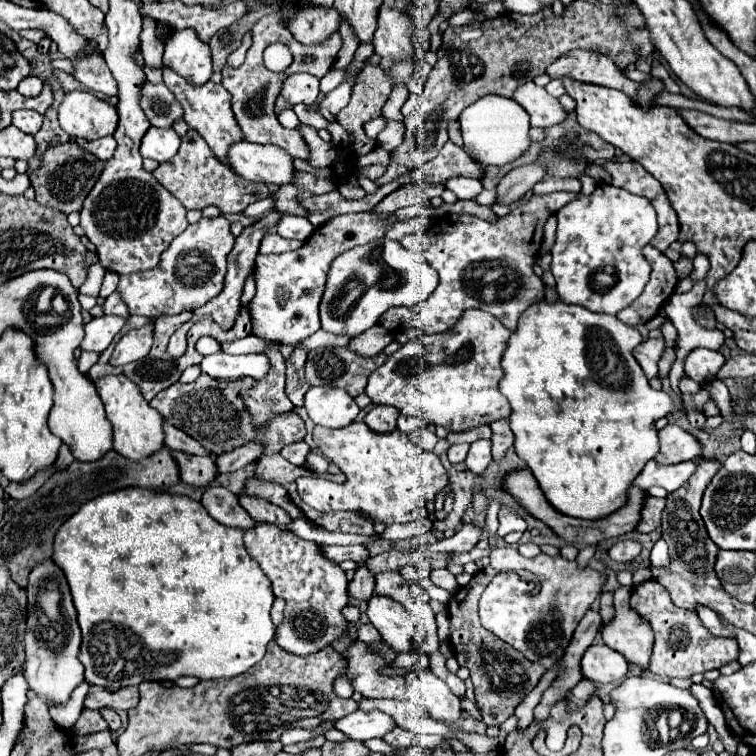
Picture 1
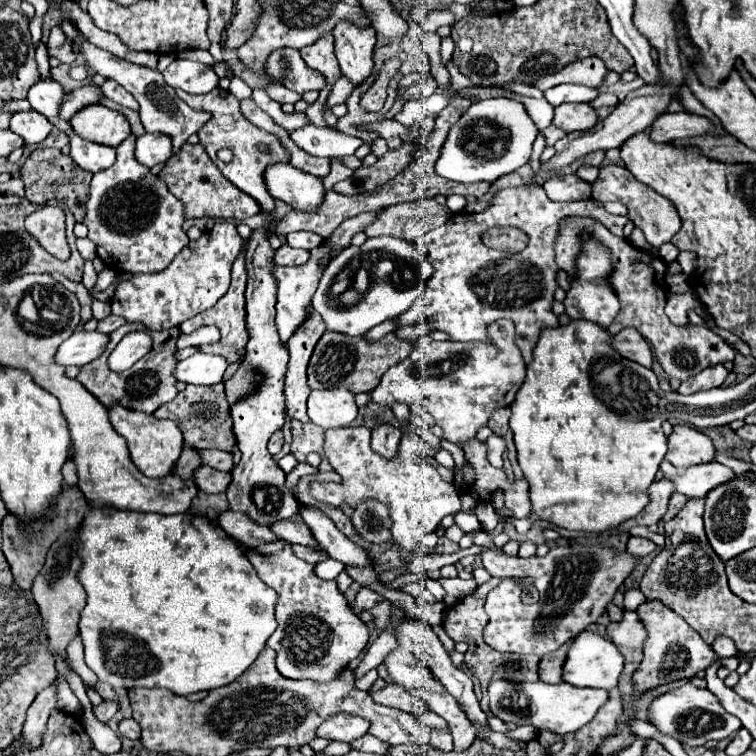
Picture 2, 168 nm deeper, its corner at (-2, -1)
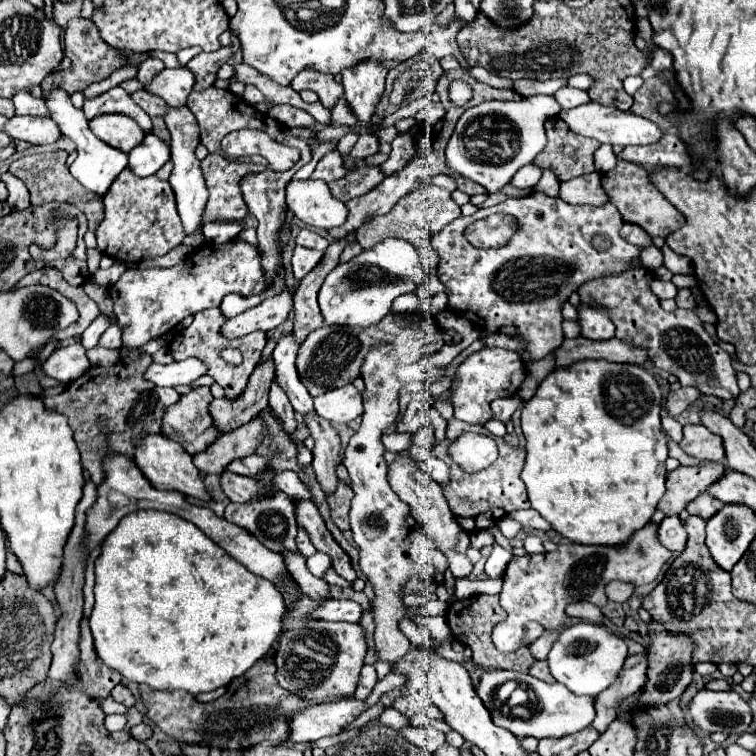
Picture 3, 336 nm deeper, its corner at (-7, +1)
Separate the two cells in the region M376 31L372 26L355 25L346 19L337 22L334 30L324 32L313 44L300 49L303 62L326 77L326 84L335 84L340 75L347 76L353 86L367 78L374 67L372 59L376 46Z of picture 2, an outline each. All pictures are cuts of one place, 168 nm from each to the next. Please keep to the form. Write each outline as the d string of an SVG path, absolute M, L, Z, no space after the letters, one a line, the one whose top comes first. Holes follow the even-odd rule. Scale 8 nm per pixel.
M342 19L337 22L333 35L335 55L342 75L347 76L353 86L359 85L374 67L375 29Z
M333 30L324 32L313 44L300 49L303 62L326 77L326 84L335 84L342 75L335 55L335 36Z

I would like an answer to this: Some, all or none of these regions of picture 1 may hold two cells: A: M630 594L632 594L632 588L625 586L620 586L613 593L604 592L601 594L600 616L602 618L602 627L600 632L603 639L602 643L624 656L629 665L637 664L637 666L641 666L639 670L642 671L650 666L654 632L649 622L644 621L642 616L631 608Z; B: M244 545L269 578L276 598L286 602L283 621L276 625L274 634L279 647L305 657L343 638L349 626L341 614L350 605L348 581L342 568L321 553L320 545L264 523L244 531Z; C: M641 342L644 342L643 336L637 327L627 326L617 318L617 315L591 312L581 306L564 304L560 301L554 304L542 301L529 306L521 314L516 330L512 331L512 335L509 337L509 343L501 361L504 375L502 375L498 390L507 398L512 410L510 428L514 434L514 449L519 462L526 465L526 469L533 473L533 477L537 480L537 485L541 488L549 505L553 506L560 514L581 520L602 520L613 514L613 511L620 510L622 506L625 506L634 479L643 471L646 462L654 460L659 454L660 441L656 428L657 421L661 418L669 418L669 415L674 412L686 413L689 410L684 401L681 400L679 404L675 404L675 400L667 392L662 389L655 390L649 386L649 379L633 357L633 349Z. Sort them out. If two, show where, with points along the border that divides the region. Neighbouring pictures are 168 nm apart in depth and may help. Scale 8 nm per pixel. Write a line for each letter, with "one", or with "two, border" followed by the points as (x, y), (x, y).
A: two, border (612, 593), (614, 614), (607, 623), (602, 624)
B: one
C: one

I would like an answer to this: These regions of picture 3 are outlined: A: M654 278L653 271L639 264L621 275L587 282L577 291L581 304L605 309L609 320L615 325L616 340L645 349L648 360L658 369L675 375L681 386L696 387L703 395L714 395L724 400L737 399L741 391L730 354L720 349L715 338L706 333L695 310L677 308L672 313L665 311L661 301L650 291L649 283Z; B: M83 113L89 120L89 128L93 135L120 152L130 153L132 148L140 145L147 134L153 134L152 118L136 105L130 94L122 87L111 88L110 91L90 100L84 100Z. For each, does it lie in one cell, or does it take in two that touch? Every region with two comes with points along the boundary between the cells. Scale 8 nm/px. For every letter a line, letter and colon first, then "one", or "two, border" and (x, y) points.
A: one
B: two, border (89, 120), (106, 113), (126, 114), (147, 133)

